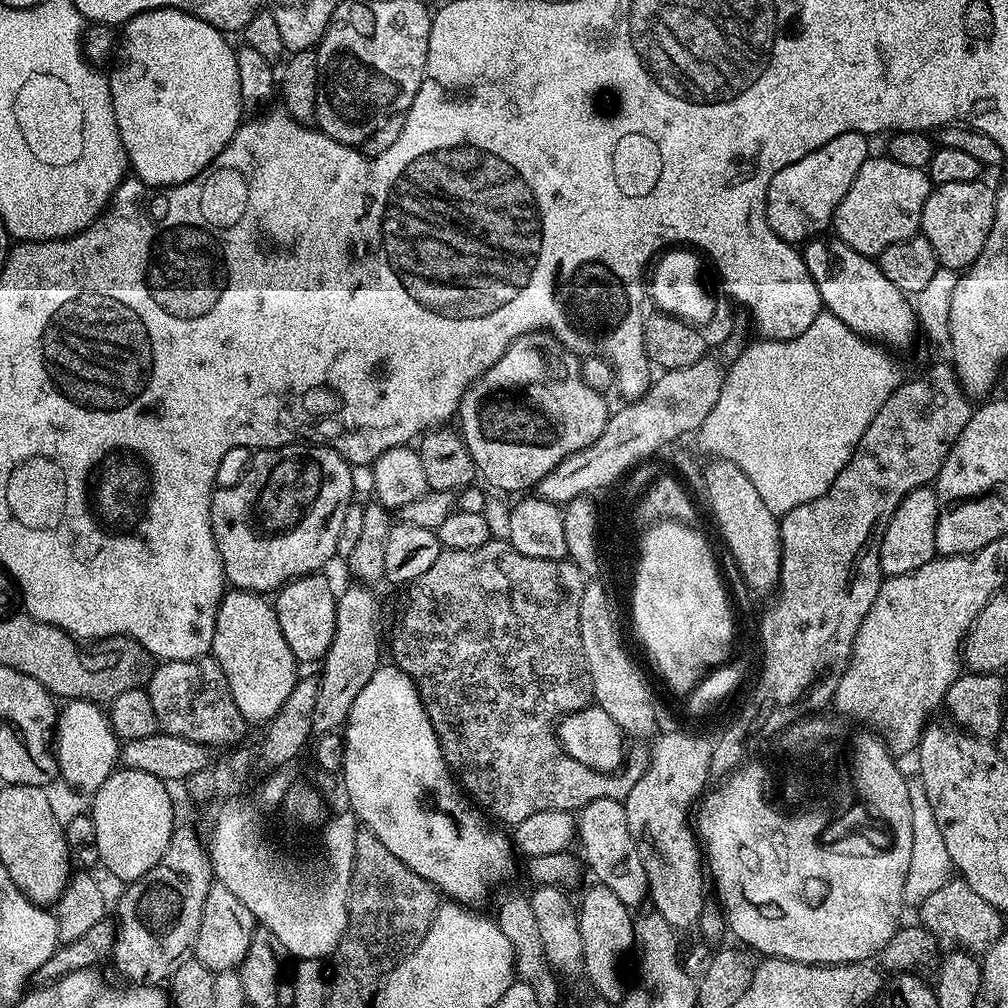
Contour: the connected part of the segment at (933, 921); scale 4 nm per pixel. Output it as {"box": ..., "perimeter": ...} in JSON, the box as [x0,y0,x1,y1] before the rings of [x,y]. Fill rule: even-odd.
{"box":[918,878,1005,954],"perimeter":[[[953,878],[941,886],[935,894],[930,894],[926,902],[918,906],[919,923],[923,924],[926,930],[941,945],[949,944],[947,947],[952,950],[983,954],[991,948],[993,942],[999,938],[1001,932],[1005,931],[1005,917],[986,898],[974,894],[974,890],[963,878]]]}

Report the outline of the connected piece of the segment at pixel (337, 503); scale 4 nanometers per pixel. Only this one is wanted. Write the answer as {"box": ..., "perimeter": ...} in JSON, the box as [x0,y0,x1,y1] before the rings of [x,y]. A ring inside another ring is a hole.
{"box":[212,442,354,594],"perimeter":[[[297,442],[288,444],[284,448],[262,448],[253,451],[248,469],[245,470],[245,476],[234,486],[217,487],[212,494],[212,533],[218,546],[218,554],[224,563],[225,581],[232,588],[241,588],[244,592],[272,594],[300,576],[310,576],[324,570],[324,567],[331,560],[334,560],[336,556],[338,534],[342,530],[342,518],[346,518],[346,510],[354,503],[354,496],[352,496],[352,472],[354,472],[353,465],[342,459],[333,448],[322,444]]]}

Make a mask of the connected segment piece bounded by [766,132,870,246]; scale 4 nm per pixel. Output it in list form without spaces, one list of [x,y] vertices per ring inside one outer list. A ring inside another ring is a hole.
[[[863,132],[838,134],[826,146],[806,154],[806,158],[798,158],[798,162],[778,170],[770,178],[770,190],[766,194],[770,230],[793,246],[827,233],[824,231],[832,228],[832,215],[838,202],[842,202],[846,190],[850,190],[850,182],[854,182],[858,170],[870,158],[868,140]]]

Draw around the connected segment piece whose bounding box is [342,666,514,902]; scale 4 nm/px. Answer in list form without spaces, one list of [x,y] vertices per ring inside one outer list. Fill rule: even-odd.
[[[380,666],[370,682],[363,686],[362,692],[354,699],[342,732],[342,775],[351,812],[361,825],[366,826],[367,831],[380,839],[386,850],[402,858],[402,862],[406,862],[414,874],[426,878],[445,897],[456,902],[480,900],[487,894],[492,878],[500,880],[511,870],[514,845],[505,833],[503,836],[499,832],[499,827],[484,824],[485,817],[477,811],[473,801],[465,795],[452,775],[434,734],[434,726],[420,700],[416,683],[401,668],[387,667]]]

